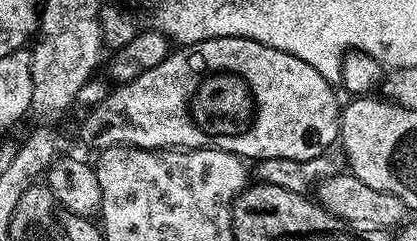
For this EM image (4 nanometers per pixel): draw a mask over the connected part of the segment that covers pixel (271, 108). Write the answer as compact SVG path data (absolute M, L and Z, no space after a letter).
M210 38L204 42L194 42L192 46L179 46L172 49L167 58L161 60L156 67L141 71L131 82L116 85L108 93L105 100L90 107L83 118L83 134L87 142L94 148L106 148L108 146L140 146L143 149L182 148L184 150L202 150L214 148L233 152L244 160L262 160L269 157L284 157L290 160L312 160L313 157L321 157L328 153L331 145L336 145L339 137L339 115L341 113L341 101L335 95L336 87L313 64L305 64L297 56L293 56L284 50L273 48L269 44L261 44L252 38Z

